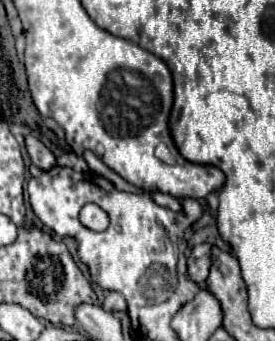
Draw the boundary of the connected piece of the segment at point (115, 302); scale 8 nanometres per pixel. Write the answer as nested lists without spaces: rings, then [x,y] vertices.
[[[111,291],[111,293],[105,295],[105,301],[103,301],[101,307],[105,311],[127,311],[127,303],[125,303],[123,295],[121,293],[115,293],[115,291]]]

